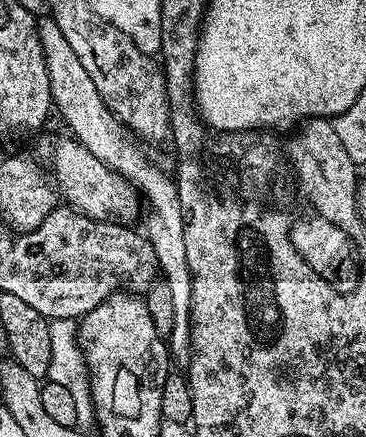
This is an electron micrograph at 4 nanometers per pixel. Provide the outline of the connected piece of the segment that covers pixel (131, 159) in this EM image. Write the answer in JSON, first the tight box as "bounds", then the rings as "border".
{"bounds":[37,19,192,362],"border":[[[53,19],[37,22],[40,43],[44,51],[44,63],[48,67],[48,83],[50,84],[50,100],[56,113],[66,120],[71,129],[73,140],[80,142],[100,163],[116,171],[129,181],[144,198],[144,205],[150,208],[146,217],[144,236],[156,251],[158,268],[166,282],[168,291],[172,291],[172,308],[176,319],[172,323],[172,331],[168,334],[170,356],[175,362],[185,362],[192,350],[190,347],[190,300],[192,299],[192,279],[188,271],[188,255],[184,255],[184,223],[180,211],[178,188],[170,175],[161,173],[156,166],[150,165],[145,155],[138,150],[138,144],[126,127],[114,116],[112,111],[100,99],[100,91],[96,91],[96,83],[88,76],[84,63],[80,63],[76,51],[64,39],[60,27],[56,27]]]}

